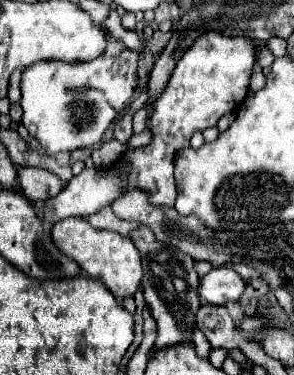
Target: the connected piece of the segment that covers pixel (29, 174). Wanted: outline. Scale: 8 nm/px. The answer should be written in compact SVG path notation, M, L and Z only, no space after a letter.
M17 167L17 179L25 197L33 201L47 199L47 195L55 195L63 187L61 179L55 173L35 167Z

